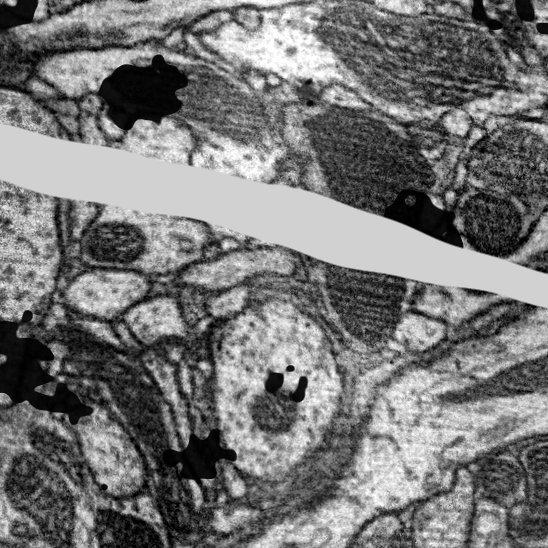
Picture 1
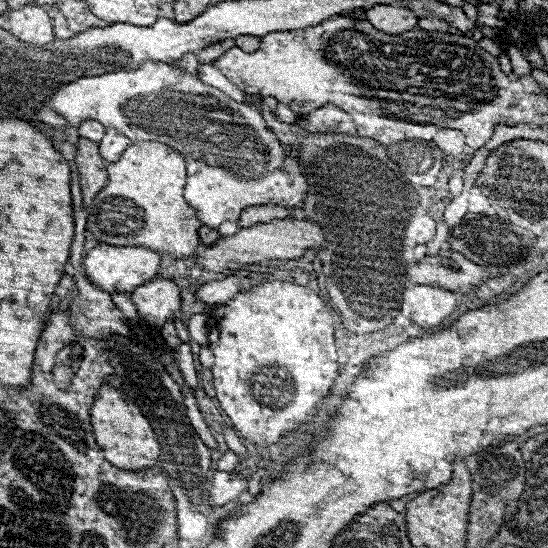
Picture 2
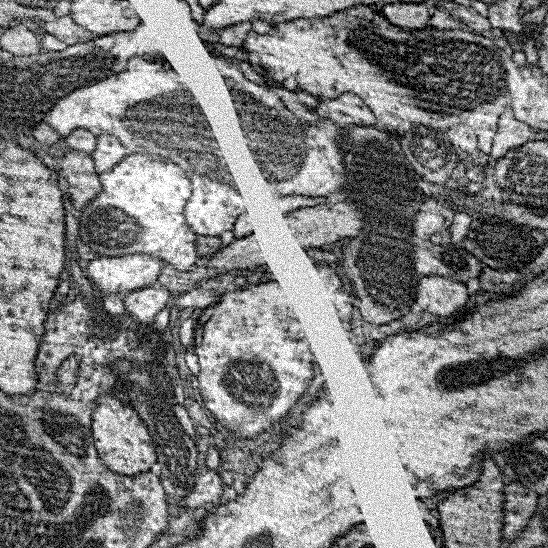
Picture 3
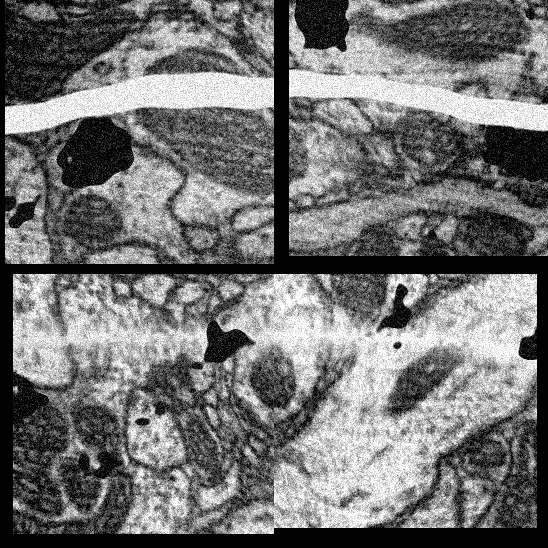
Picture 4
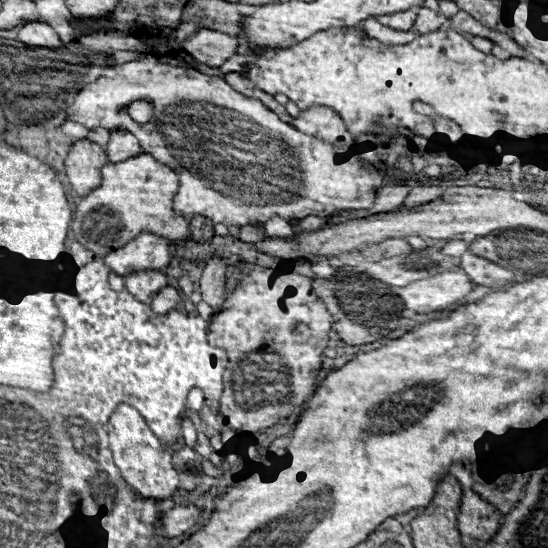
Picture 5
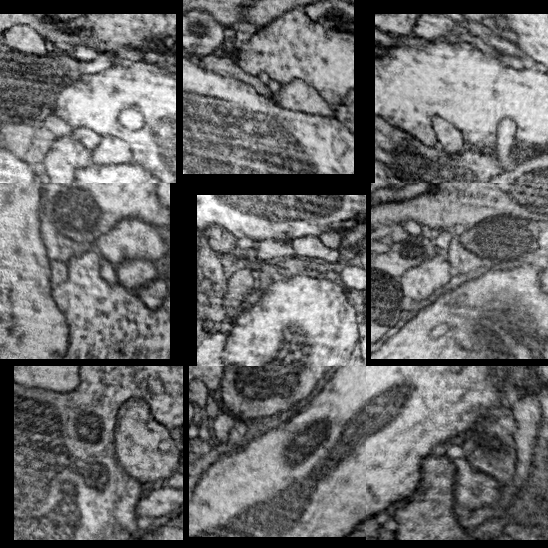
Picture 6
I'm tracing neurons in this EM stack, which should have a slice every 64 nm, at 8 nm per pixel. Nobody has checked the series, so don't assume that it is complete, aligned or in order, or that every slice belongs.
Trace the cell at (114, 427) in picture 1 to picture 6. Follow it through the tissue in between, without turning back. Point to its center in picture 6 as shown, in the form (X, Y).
(145, 448)

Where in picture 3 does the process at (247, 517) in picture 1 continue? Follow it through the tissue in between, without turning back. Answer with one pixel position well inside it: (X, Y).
(210, 486)

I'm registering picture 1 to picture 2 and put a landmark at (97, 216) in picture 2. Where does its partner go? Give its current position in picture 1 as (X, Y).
(85, 247)

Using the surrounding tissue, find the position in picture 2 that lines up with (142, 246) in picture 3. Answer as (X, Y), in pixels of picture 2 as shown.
(143, 237)

